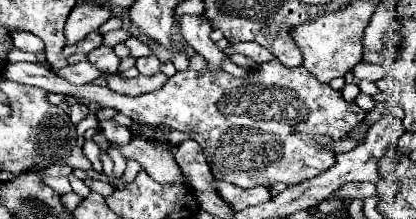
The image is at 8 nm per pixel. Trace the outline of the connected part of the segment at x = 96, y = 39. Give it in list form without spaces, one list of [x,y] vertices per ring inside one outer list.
[[[93,31],[87,35],[87,39],[83,43],[77,43],[77,45],[71,45],[71,47],[65,47],[65,57],[73,55],[73,53],[89,53],[93,49],[97,49],[99,45],[103,43],[103,35],[99,31]]]

